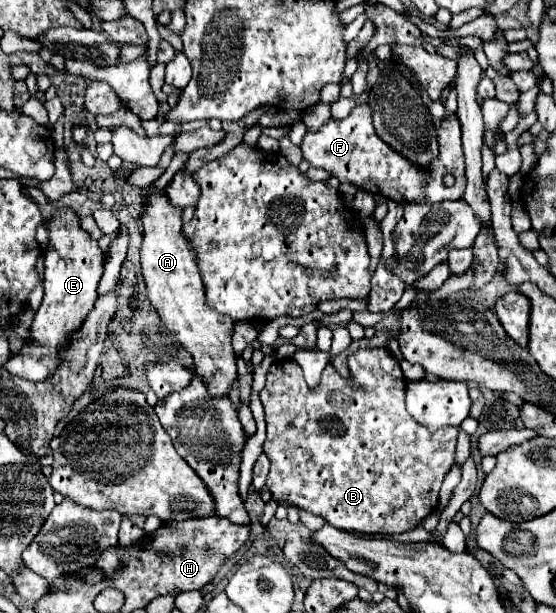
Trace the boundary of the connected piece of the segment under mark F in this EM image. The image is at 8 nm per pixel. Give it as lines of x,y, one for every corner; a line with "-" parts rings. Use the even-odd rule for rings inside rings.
359,105
345,119
331,119
319,131
309,131
303,137
301,151
303,159
309,161
311,167
325,169
329,175
337,177
341,183
351,183
359,189
365,189
373,195
381,195
385,199
397,203
441,203
447,199
461,199
465,191
465,163
461,149
461,123
457,117
435,119
435,135
439,143
439,155
425,167
417,163
409,163
407,157
393,151
373,127
371,107
-
453,175
455,185
445,187
443,177

